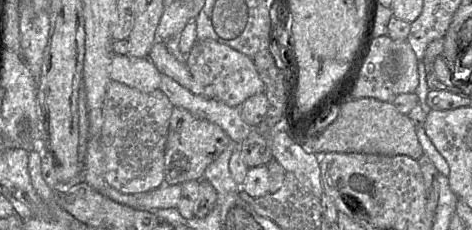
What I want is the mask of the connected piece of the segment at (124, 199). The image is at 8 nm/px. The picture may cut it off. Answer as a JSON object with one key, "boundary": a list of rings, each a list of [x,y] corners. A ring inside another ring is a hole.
{"boundary":[[[165,184],[148,192],[123,194],[110,185],[105,185],[99,191],[105,197],[116,203],[141,211],[177,208],[181,197],[181,185]]]}

